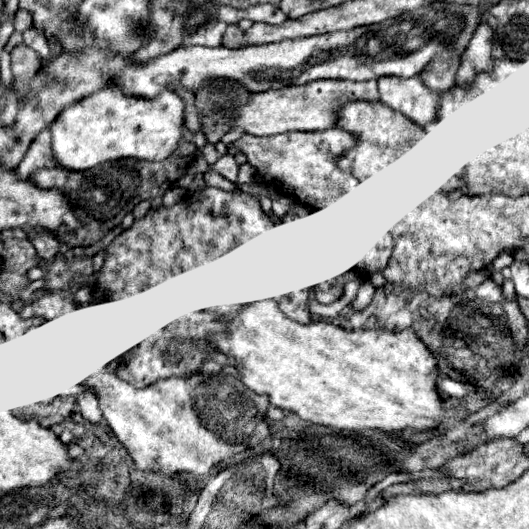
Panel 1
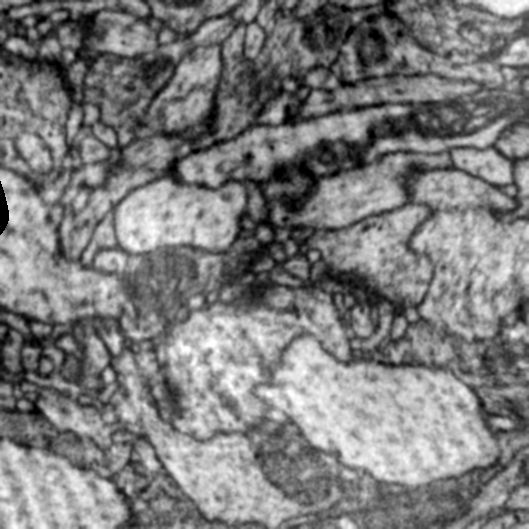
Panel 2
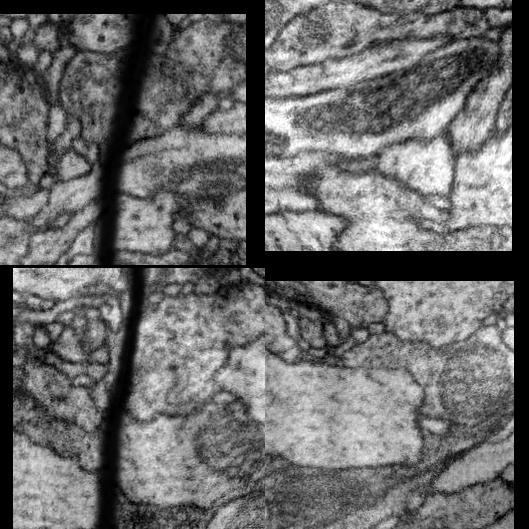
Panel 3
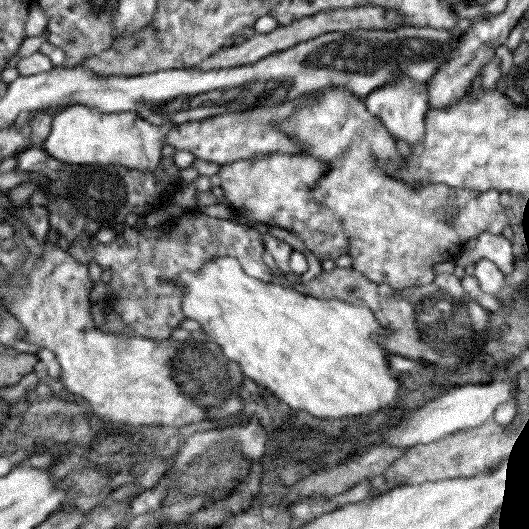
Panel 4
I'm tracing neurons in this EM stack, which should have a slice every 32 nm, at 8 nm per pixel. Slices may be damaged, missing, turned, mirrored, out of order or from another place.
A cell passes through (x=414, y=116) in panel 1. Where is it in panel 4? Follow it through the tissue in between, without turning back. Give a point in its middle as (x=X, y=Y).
(x=403, y=109)

